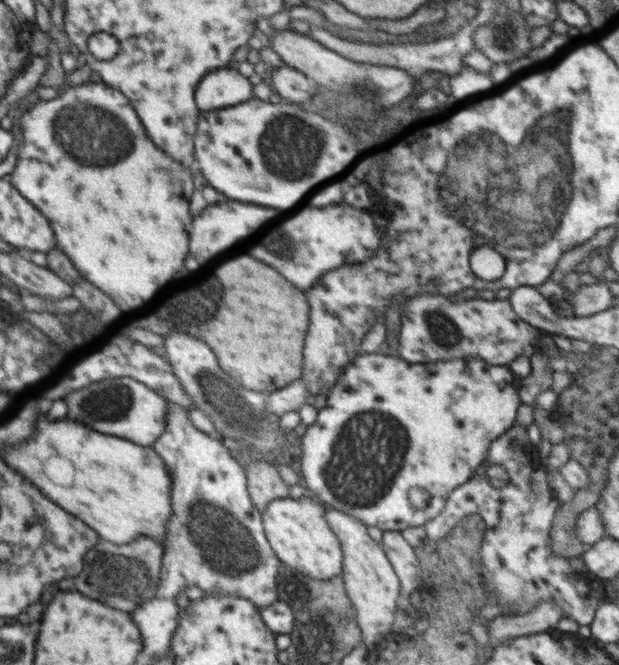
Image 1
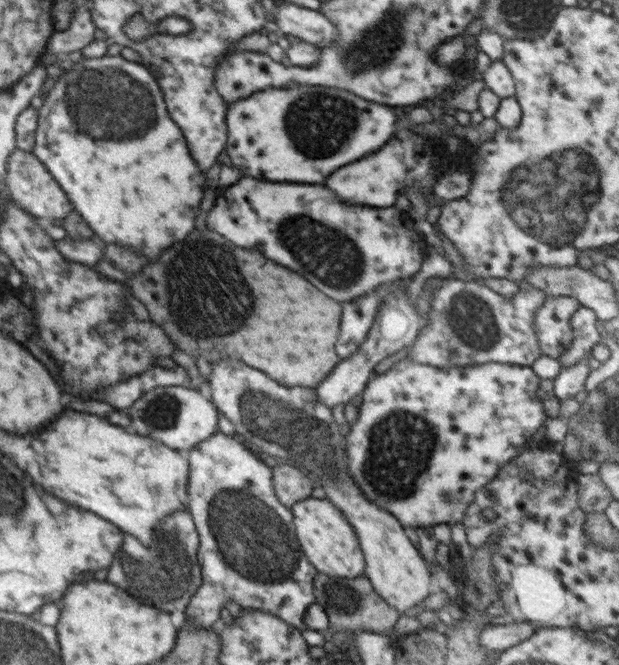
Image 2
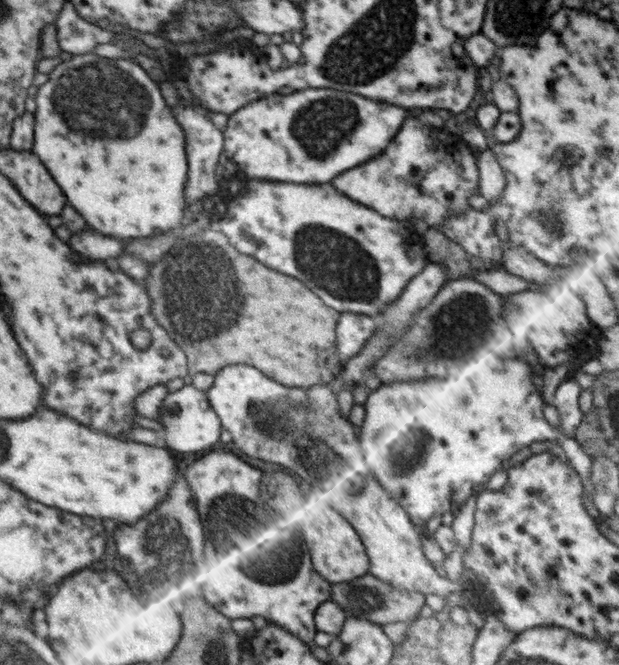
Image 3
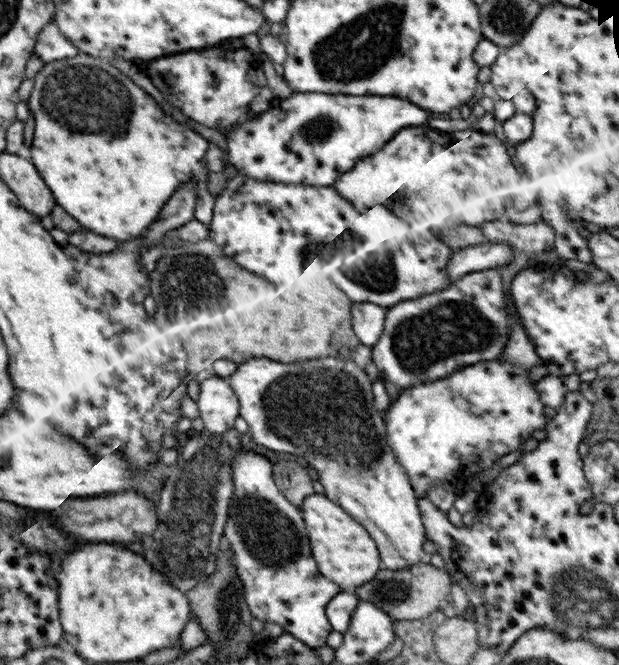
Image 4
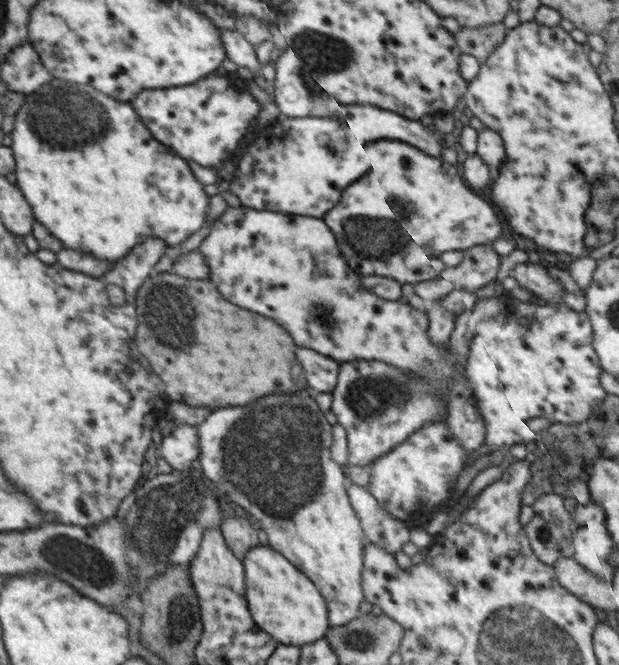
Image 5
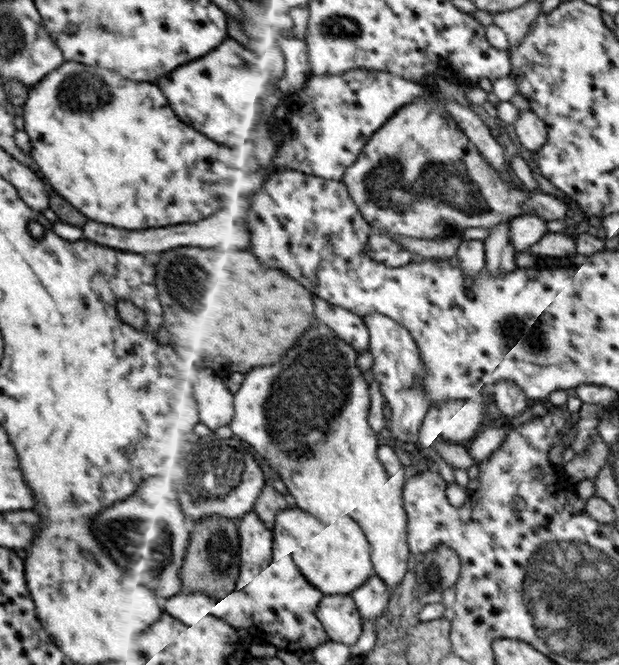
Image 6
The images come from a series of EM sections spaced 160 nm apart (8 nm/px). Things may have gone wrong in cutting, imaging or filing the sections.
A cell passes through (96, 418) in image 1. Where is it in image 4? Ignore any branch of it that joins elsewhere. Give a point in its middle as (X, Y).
(218, 406)

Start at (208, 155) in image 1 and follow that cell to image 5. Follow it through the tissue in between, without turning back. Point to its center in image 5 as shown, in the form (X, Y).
(302, 169)

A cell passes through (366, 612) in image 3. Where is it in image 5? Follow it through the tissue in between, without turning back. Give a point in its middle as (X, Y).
(367, 644)

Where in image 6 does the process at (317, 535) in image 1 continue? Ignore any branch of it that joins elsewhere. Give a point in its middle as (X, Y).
(330, 549)

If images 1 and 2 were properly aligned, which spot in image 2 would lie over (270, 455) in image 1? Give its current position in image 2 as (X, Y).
(300, 453)

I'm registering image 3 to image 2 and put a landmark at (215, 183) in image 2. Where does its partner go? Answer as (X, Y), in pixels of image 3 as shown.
(211, 186)

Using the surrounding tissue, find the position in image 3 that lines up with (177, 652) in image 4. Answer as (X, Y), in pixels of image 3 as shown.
(169, 658)

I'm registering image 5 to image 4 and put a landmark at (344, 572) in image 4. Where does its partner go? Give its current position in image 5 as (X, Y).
(290, 622)

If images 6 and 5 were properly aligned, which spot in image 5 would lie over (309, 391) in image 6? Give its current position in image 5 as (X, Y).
(281, 429)

